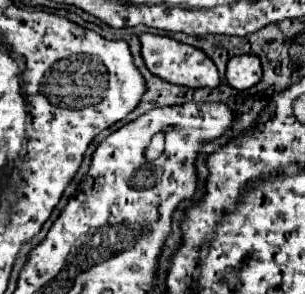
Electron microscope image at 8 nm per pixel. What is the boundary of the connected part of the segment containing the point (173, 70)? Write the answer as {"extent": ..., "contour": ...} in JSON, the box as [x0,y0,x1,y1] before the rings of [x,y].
{"extent":[140,34,220,88],"contour":[[[140,34],[140,44],[142,44],[144,64],[154,76],[170,84],[178,84],[186,88],[216,88],[218,86],[220,76],[218,76],[216,66],[198,48],[182,44],[168,36],[156,36],[156,34]]]}

